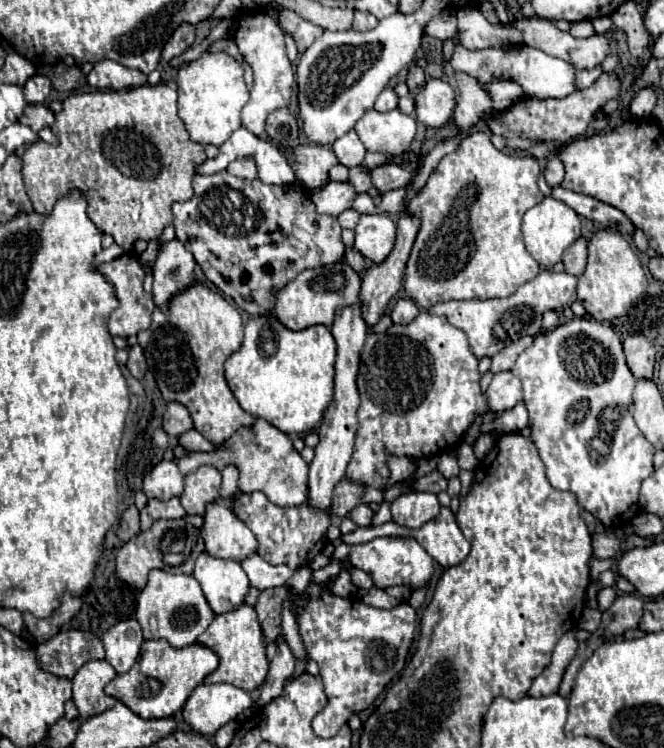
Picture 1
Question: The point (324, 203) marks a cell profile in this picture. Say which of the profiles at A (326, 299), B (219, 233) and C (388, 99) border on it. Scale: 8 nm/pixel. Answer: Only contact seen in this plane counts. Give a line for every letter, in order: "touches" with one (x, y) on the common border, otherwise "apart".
A: apart
B: touches (315, 207)
C: apart

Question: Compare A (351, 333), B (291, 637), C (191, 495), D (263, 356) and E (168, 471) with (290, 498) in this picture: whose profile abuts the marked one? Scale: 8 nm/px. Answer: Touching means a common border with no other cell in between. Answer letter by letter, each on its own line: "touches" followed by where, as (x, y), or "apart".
A: touches (307, 483)
B: apart
C: touches (202, 465)
D: touches (273, 425)
E: touches (179, 469)

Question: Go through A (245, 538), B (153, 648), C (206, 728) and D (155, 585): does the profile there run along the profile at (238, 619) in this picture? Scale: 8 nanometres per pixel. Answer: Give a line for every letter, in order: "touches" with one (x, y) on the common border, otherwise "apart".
A: apart
B: touches (215, 653)
C: touches (230, 683)
D: touches (206, 629)

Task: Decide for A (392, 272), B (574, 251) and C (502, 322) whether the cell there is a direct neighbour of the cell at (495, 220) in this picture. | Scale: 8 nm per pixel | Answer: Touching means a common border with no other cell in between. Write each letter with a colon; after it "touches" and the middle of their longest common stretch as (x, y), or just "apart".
A: touches (412, 246)
B: apart
C: touches (486, 298)

